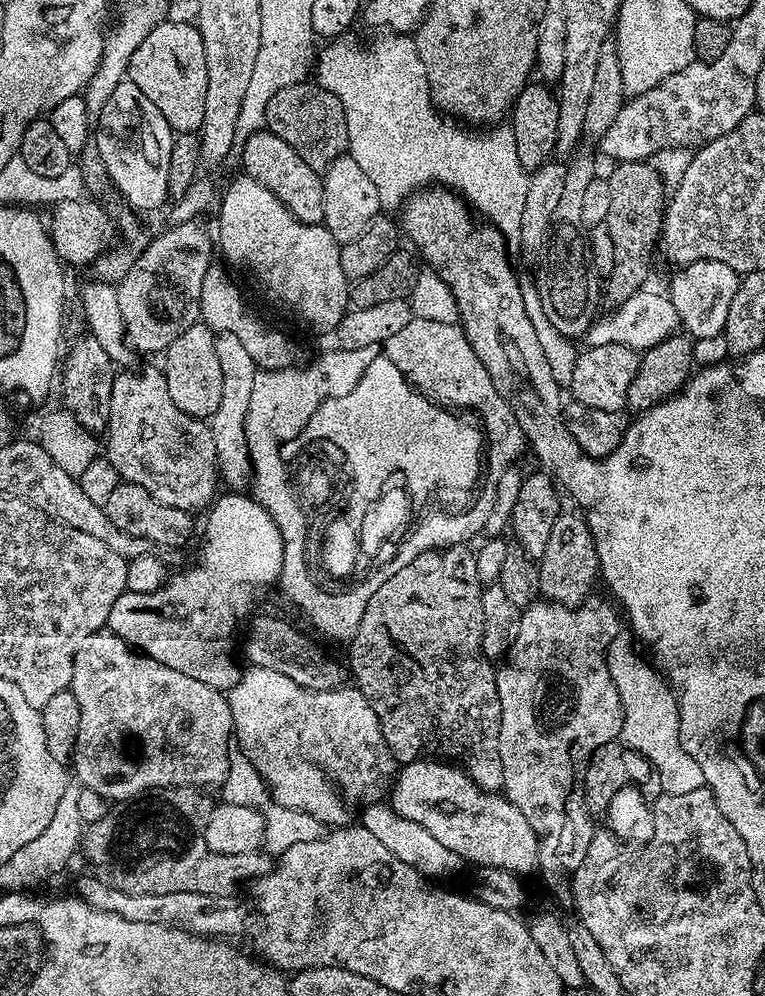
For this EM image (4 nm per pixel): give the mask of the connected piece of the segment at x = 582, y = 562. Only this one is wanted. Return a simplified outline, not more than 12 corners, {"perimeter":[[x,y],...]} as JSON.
{"perimeter":[[557,515],[538,558],[540,595],[579,608],[600,559],[587,519]]}

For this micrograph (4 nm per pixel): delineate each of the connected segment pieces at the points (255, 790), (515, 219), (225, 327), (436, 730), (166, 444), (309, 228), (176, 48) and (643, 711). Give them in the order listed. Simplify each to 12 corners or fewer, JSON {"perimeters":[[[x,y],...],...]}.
{"perimeters":[[[243,754],[233,755],[223,803],[264,816],[263,851],[279,858],[317,840],[322,826],[278,806]],[[411,35],[320,52],[381,209],[439,182],[519,237],[511,127],[432,103]],[[216,266],[202,282],[200,320],[242,341],[261,369],[291,368],[296,344],[240,305]],[[475,551],[367,597],[355,687],[397,765],[504,786]],[[124,370],[106,401],[121,481],[207,509],[218,489],[203,419],[163,371]],[[240,174],[219,251],[320,332],[350,310],[341,247]],[[166,18],[128,59],[127,79],[173,133],[206,118],[195,23]],[[628,648],[609,651],[623,743],[669,793],[705,787],[678,696]]]}

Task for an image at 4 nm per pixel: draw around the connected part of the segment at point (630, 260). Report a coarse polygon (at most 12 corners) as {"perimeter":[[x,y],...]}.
{"perimeter":[[642,160],[617,163],[607,226],[608,296],[648,280],[661,243],[666,185]]}

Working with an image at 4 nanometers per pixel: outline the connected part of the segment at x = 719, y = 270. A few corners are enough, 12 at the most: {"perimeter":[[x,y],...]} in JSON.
{"perimeter":[[695,260],[670,299],[697,341],[717,339],[740,289],[726,262]]}

